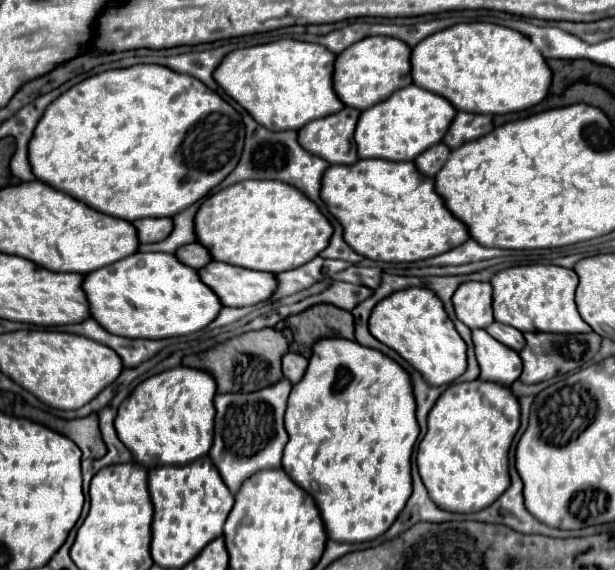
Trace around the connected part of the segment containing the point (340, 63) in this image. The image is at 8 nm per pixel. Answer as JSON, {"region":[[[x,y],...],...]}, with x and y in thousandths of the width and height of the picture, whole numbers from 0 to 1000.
{"region":[[[602,63],[572,77],[556,95],[550,95],[543,116],[543,158],[550,172],[556,172],[563,186],[582,193],[595,193],[628,175],[641,158],[670,147],[667,98],[670,84],[660,74],[634,63]]]}

